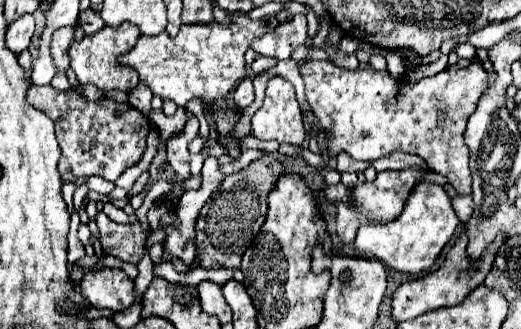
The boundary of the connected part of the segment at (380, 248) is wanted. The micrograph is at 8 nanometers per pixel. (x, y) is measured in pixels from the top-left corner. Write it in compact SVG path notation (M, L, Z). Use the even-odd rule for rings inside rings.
M423 182L413 190L413 194L405 204L403 214L397 220L389 224L363 224L355 238L355 250L361 256L381 260L391 270L405 274L419 274L433 266L445 244L455 234L457 224L459 218L443 186Z

